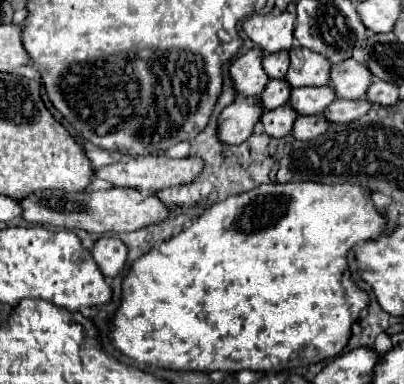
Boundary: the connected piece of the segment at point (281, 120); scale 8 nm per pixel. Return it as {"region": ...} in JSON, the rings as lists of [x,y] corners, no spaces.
{"region":[[[280,106],[276,110],[266,110],[260,118],[262,122],[262,130],[266,136],[274,136],[274,138],[282,138],[282,136],[288,136],[292,132],[292,126],[294,126],[294,120],[296,120],[296,112],[292,108],[286,106]]]}

